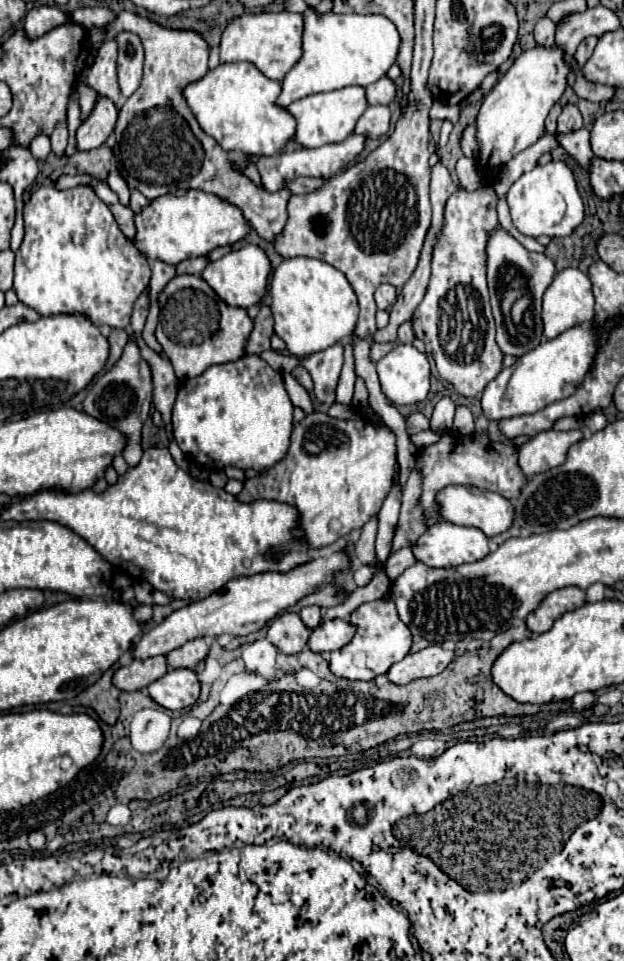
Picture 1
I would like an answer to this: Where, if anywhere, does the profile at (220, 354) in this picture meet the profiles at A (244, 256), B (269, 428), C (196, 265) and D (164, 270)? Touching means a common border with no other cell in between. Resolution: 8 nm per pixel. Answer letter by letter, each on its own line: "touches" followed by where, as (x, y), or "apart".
A: touches (219, 296)
B: touches (210, 366)
C: touches (189, 273)
D: touches (165, 286)

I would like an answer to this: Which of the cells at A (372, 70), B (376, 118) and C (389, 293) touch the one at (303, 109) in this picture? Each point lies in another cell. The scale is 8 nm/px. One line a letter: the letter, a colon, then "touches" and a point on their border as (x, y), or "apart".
A: touches (324, 92)
B: touches (359, 118)
C: apart

